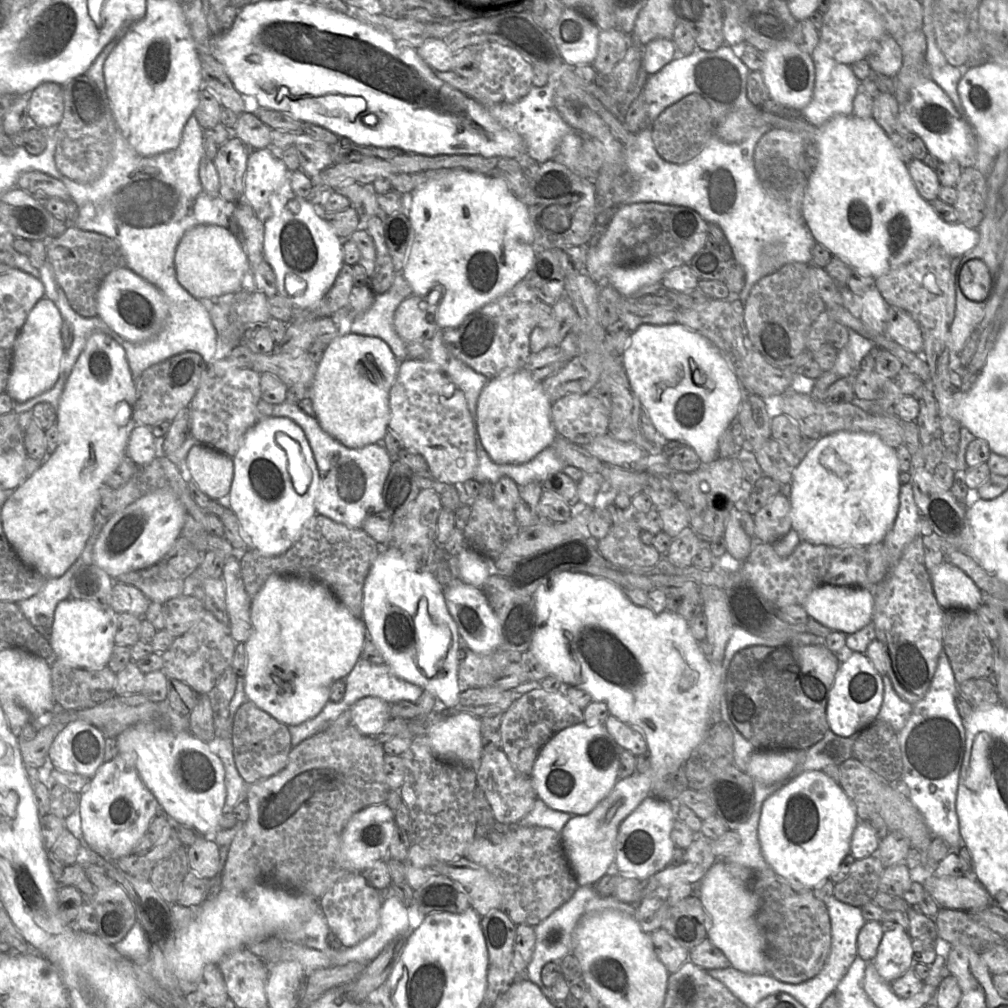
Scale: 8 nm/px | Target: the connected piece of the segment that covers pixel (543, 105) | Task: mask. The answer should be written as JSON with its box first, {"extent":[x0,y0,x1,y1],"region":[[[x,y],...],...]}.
{"extent":[487,81,575,164],"region":[[[549,81],[543,87],[532,86],[528,94],[515,103],[498,103],[487,106],[496,121],[524,139],[527,156],[538,164],[553,159],[561,139],[566,134],[575,131],[557,111],[555,95],[555,87]]]}

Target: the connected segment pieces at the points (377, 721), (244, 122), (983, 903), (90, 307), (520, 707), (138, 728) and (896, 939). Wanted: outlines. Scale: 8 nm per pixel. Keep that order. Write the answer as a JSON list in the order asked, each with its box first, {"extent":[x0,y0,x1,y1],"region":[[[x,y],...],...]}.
[{"extent":[350,697,391,736],"region":[[[365,697],[356,701],[350,708],[351,724],[366,736],[380,733],[391,718],[390,703],[378,697]]]},{"extent":[232,112,271,149],"region":[[[243,112],[237,117],[232,134],[249,149],[268,148],[271,128],[261,122],[253,113]]]},{"extent":[910,864,993,911],"region":[[[921,864],[910,869],[912,881],[923,885],[940,908],[976,911],[988,908],[993,901],[986,889],[972,876],[943,876],[933,874],[934,867]]]},{"extent":[45,224,126,317],"region":[[[68,224],[63,234],[45,241],[45,246],[46,258],[53,268],[55,281],[63,289],[70,307],[82,317],[97,316],[97,293],[102,281],[113,270],[126,266],[120,244],[104,234]]]},{"extent":[500,689,584,777],"region":[[[533,689],[518,696],[506,708],[500,725],[501,750],[517,772],[530,777],[534,762],[548,740],[559,731],[584,722],[584,710],[570,702],[564,692]]]},{"extent":[116,724,226,837],"region":[[[137,724],[116,737],[119,753],[130,754],[138,774],[174,824],[191,825],[212,837],[221,827],[226,800],[225,769],[211,744],[190,731],[167,731]]]},{"extent":[873,928,913,984],"region":[[[903,928],[886,930],[873,962],[880,976],[889,984],[913,965],[912,938]]]}]

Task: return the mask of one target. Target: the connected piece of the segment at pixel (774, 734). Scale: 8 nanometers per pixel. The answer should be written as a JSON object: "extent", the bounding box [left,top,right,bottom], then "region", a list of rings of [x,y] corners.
{"extent":[726,641,841,750],"region":[[[798,641],[785,642],[778,646],[750,646],[738,651],[732,658],[726,677],[726,704],[731,722],[756,750],[806,750],[820,741],[827,731],[827,702],[829,690],[841,664],[841,656],[831,652],[825,644],[804,644]]]}

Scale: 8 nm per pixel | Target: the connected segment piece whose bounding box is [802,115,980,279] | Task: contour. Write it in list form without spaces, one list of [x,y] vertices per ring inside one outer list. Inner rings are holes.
[[[853,115],[834,116],[823,125],[814,127],[811,140],[816,141],[819,146],[819,161],[811,175],[808,175],[807,186],[802,201],[802,220],[816,243],[823,245],[834,257],[839,258],[850,269],[854,269],[862,275],[877,279],[895,268],[918,259],[934,247],[941,249],[950,257],[958,257],[964,256],[978,244],[980,236],[977,229],[969,228],[962,223],[948,223],[943,221],[935,213],[931,203],[919,194],[909,174],[907,164],[898,156],[888,134],[872,117],[863,119]]]

